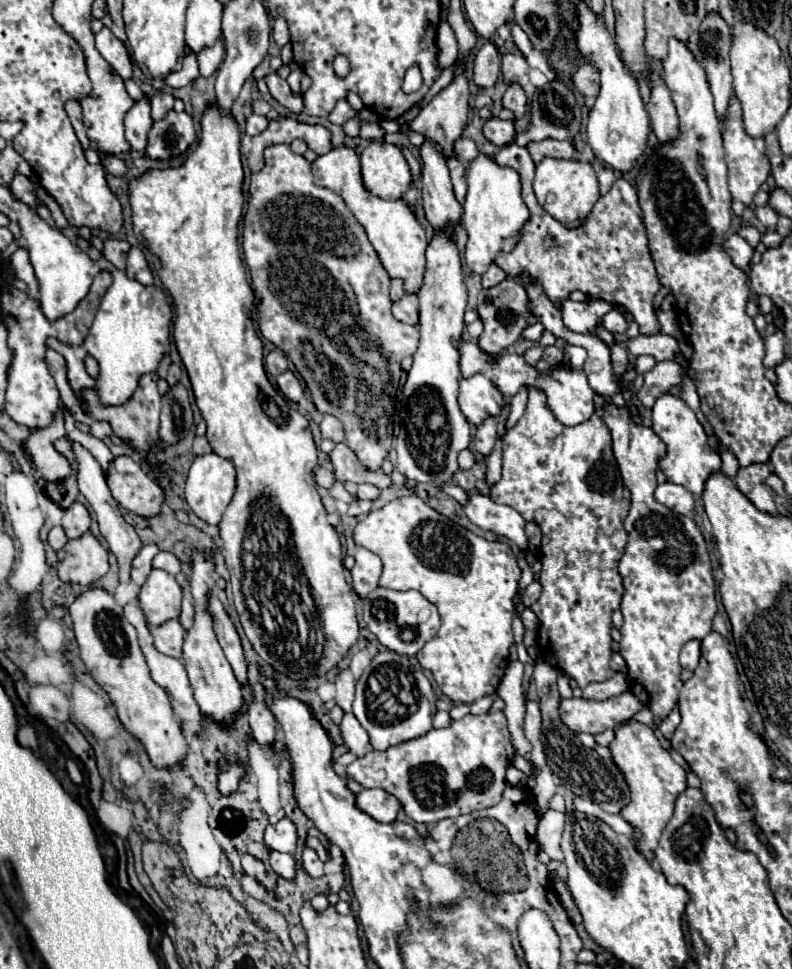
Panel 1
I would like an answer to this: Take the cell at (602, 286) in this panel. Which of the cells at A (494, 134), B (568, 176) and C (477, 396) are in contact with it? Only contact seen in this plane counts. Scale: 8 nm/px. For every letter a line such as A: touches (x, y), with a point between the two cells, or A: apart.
A: touches (506, 145)
B: touches (548, 212)
C: apart

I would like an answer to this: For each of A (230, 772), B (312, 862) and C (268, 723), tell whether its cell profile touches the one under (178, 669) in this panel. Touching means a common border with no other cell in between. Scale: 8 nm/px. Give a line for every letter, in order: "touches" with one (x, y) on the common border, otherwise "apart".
A: apart
B: apart
C: apart

